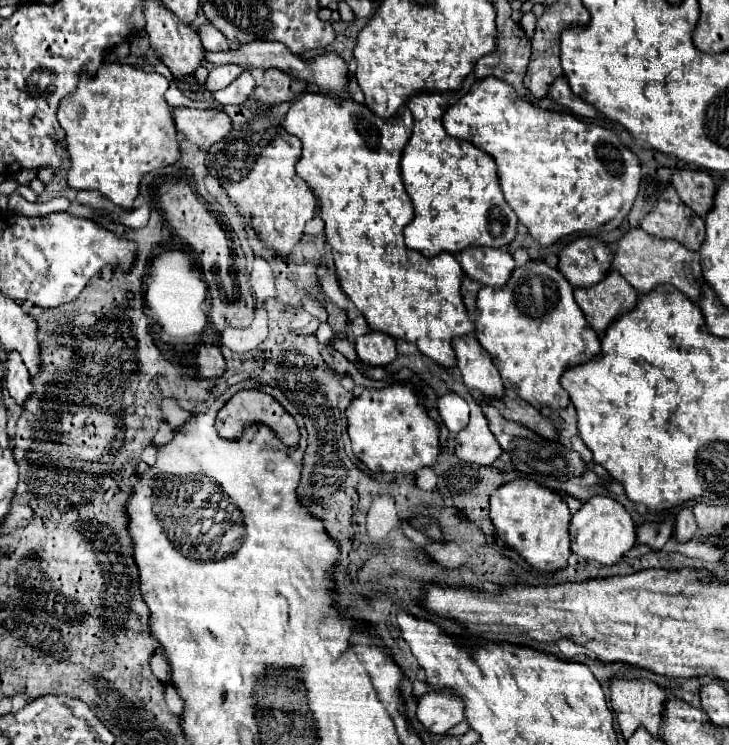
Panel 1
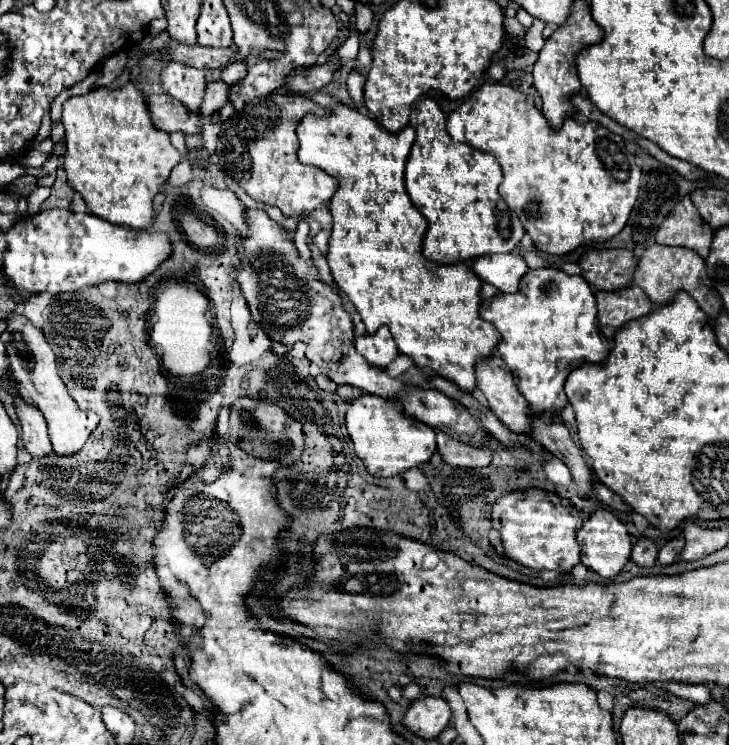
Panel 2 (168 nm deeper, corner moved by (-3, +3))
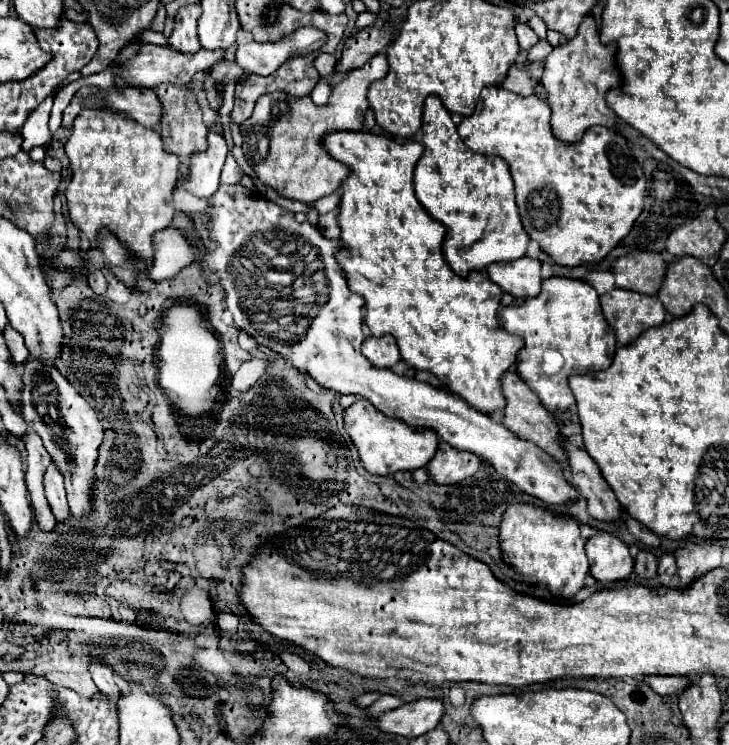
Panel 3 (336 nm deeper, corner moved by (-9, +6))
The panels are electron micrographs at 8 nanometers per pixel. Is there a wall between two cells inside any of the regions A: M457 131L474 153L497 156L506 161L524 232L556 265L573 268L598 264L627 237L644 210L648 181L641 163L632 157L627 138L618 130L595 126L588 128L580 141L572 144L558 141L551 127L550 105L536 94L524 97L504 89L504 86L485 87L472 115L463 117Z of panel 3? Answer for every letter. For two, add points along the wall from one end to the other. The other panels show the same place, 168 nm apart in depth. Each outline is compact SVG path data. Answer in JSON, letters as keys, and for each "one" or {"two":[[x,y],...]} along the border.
{"A":"one"}

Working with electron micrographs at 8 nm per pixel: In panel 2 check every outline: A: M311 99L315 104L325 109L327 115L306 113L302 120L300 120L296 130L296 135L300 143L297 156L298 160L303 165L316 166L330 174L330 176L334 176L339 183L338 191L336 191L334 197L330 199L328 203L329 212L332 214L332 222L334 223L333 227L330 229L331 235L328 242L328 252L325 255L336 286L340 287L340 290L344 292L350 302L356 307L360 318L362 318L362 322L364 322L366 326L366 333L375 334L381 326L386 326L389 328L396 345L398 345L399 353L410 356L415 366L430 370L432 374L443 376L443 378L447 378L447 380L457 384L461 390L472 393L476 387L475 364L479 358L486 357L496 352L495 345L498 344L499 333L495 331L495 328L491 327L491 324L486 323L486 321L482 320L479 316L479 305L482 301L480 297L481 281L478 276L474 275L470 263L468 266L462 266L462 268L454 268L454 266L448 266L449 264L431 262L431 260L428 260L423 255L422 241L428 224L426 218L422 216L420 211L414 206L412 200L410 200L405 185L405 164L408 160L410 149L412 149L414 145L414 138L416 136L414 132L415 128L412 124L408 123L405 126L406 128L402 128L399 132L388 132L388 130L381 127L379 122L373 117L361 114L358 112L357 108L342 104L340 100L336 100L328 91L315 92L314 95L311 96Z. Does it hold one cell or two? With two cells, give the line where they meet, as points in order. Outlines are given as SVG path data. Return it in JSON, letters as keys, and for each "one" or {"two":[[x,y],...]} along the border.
{"A":"one"}

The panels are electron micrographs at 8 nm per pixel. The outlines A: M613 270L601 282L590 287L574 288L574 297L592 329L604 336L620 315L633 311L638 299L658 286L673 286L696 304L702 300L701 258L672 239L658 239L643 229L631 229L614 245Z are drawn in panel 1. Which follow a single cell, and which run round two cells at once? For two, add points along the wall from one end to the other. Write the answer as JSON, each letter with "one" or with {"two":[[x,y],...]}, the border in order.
{"A":{"two":[[613,270],[616,270],[634,288],[639,296]]}}

